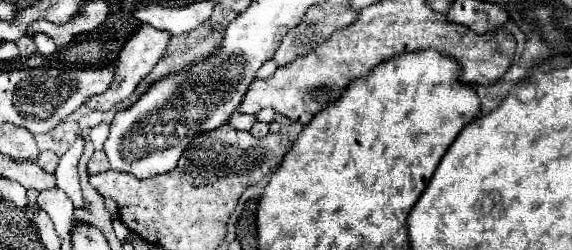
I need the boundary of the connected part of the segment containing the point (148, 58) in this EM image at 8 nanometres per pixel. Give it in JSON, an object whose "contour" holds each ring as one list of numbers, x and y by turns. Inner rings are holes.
{"contour":[[143,25,143,27,125,43,125,47,121,49,119,59,117,59,117,63,115,63,115,77,113,77,111,87,109,87,105,93,101,93,101,95,91,97,91,99,87,101,89,107,91,107,91,109,97,109,97,111,109,111,109,109,113,109,117,103,125,101,125,99,135,91,135,87,151,73,151,69,161,61,161,57,163,57,163,53,165,53,165,47,167,47,167,43,169,43,169,37,171,37,171,35,169,35,167,31,159,31,159,29,151,27,151,25]]}

